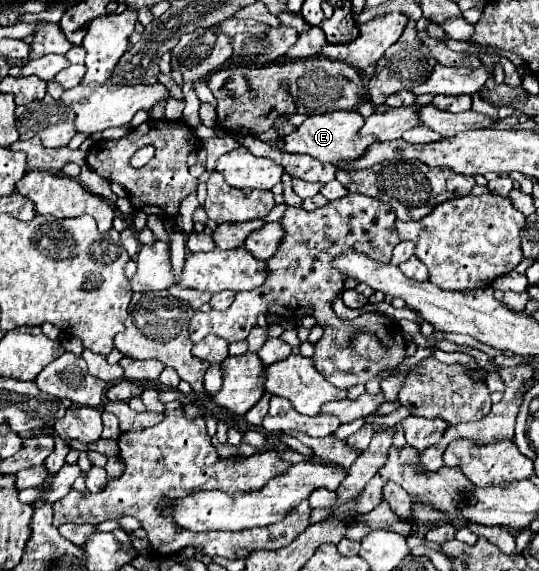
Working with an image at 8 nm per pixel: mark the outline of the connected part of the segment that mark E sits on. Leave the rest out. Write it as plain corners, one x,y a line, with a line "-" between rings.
336,110
336,112
324,112
316,116
308,116
294,132
286,134
282,138
282,152
294,152
294,154
308,154
320,162
340,162
340,160
354,160
364,154
364,150
374,142
374,138
358,136
358,130
362,128
364,118
358,114
358,110

